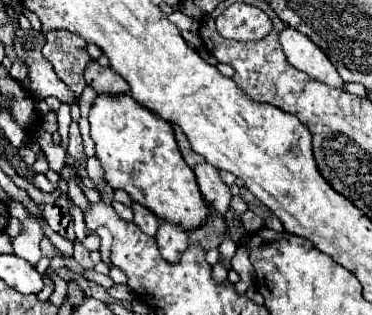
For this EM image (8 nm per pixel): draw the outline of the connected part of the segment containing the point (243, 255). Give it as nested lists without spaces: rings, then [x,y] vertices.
[[[239,246],[231,264],[233,264],[233,270],[239,272],[239,276],[241,276],[241,280],[233,288],[235,288],[237,294],[245,294],[245,290],[253,284],[253,266],[249,262],[249,248]]]

